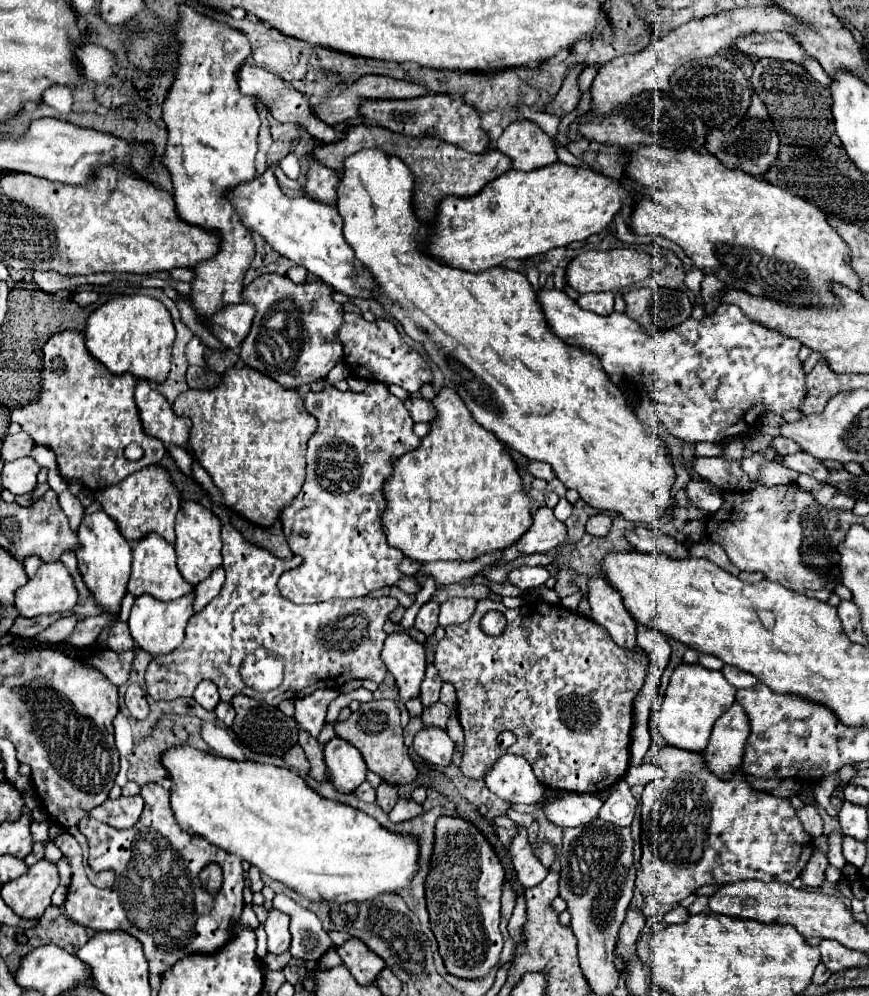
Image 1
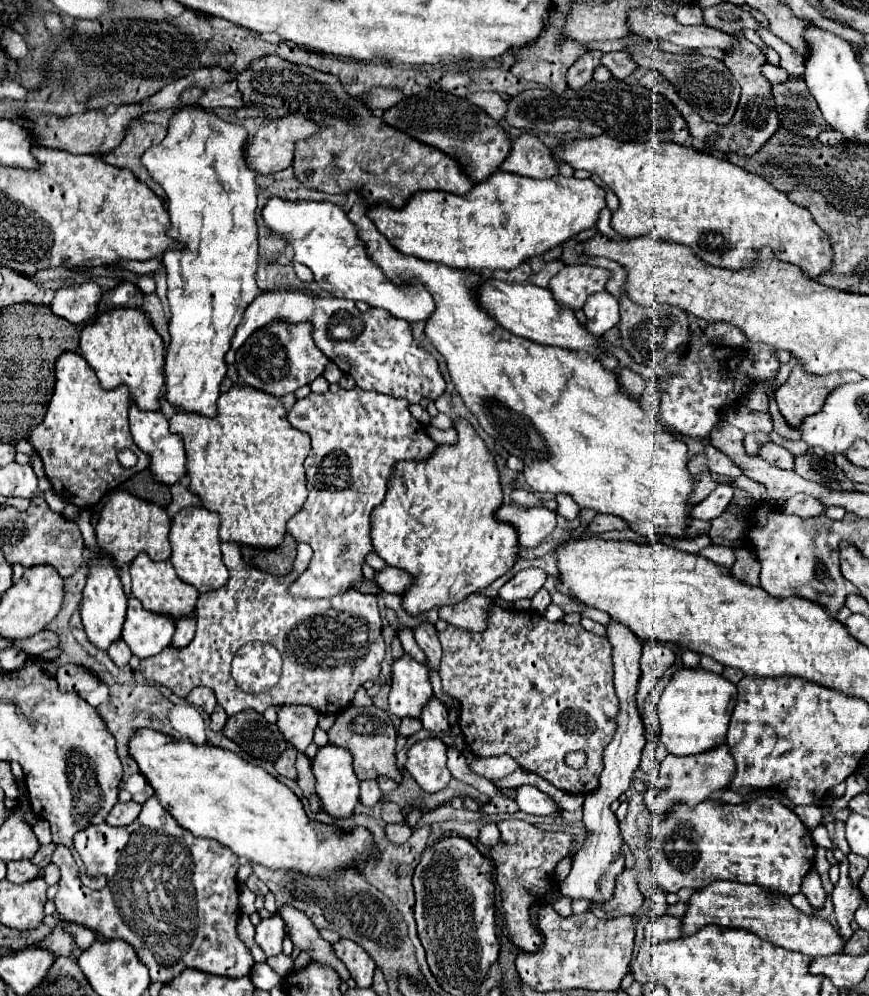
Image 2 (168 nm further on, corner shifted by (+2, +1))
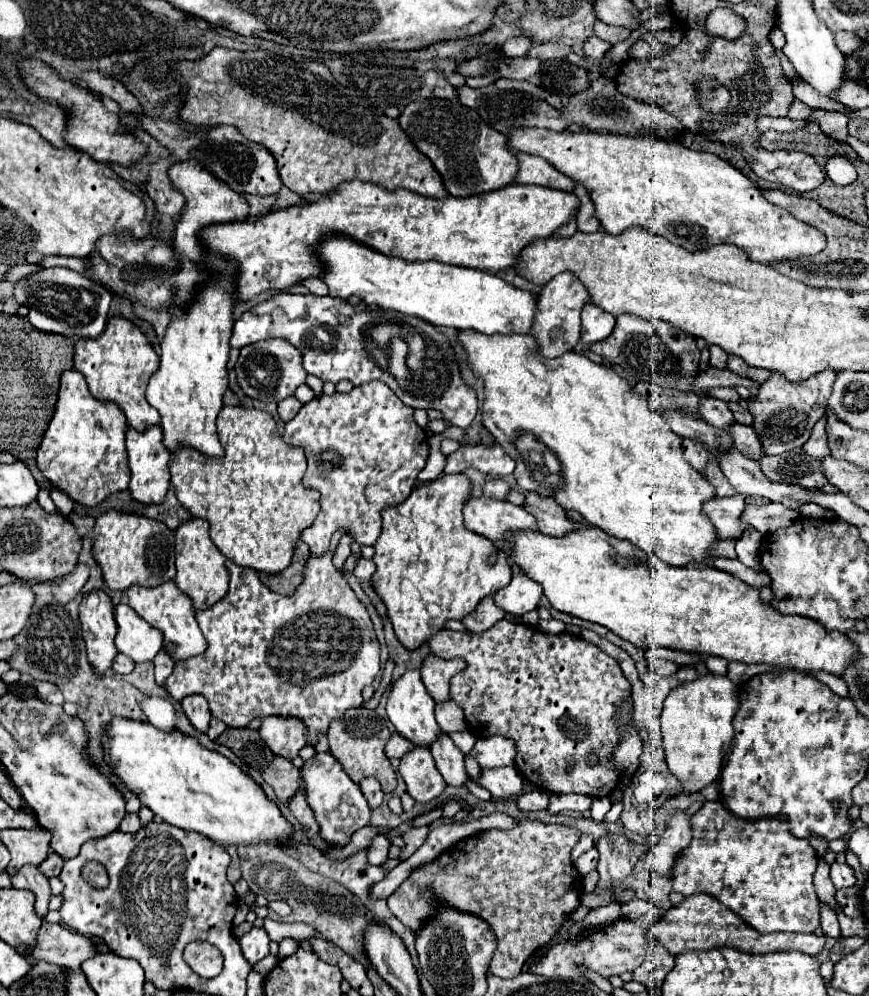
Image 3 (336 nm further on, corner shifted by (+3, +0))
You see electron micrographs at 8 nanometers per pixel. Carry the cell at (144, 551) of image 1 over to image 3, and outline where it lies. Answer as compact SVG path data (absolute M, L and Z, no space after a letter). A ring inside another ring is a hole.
M175 580L163 582L161 586L155 588L143 588L143 586L131 586L125 592L127 604L141 616L145 618L151 626L159 628L163 632L163 640L165 640L165 648L171 652L171 656L175 660L183 660L183 658L191 658L201 654L207 648L207 642L201 634L201 628L197 626L195 620L195 610L193 610L193 600L181 592L175 584Z

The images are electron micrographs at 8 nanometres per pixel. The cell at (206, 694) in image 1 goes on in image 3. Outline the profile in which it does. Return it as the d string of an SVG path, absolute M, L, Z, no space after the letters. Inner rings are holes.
M193 694L193 696L185 696L181 700L181 706L185 710L185 714L189 716L191 724L199 730L199 732L207 732L211 714L209 714L209 702L205 702L205 698L201 698L201 694Z

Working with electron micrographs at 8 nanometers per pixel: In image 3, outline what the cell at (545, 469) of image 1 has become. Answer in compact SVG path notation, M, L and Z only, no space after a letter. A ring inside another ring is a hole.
M463 444L463 446L459 446L459 450L449 454L443 473L461 472L465 468L477 468L485 474L505 476L505 474L513 474L515 462L513 462L513 458L509 458L509 454L505 454L505 450L499 444L495 444L495 446Z

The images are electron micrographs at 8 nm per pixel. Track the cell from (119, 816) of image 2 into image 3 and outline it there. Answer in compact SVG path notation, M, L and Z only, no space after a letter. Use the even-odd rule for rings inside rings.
M125 814L125 818L119 824L121 832L135 832L139 828L141 828L141 820L139 820L137 814Z

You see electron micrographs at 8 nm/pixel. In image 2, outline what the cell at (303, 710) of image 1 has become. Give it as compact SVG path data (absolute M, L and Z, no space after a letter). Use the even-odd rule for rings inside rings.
M286 705L280 707L276 725L284 735L284 739L296 751L304 751L312 743L314 729L318 725L318 713L314 713L314 709L306 709L306 705L296 705L296 707Z

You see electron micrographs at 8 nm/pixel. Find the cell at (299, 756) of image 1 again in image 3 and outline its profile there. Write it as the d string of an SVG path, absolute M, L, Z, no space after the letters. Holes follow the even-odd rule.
M275 756L273 762L263 770L265 782L275 788L275 794L281 802L287 802L299 790L299 776L299 768L295 768L291 760L279 756Z

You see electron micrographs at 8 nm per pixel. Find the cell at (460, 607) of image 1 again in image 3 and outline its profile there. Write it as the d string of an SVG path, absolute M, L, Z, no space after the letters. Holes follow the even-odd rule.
M485 596L471 614L467 614L465 618L461 618L461 624L463 624L469 632L485 632L485 630L489 630L495 622L499 622L503 616L505 616L505 612L495 606L493 596Z

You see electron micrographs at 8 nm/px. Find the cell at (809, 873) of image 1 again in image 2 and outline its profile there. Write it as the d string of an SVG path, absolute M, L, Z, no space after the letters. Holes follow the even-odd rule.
M810 871L806 875L806 881L802 883L802 893L806 895L808 903L814 907L814 909L822 909L824 903L826 903L826 893L822 889L822 883L820 883L820 877L816 875L816 871Z

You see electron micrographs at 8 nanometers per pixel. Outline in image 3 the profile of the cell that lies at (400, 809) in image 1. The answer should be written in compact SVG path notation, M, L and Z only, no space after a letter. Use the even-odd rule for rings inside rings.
M377 834L373 838L373 842L371 842L371 846L369 846L369 854L367 854L369 862L371 864L383 864L383 862L387 862L389 846L391 846L389 838L385 834Z

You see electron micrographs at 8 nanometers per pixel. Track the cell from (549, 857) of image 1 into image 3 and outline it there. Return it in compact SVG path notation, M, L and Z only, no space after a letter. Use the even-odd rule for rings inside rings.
M519 818L521 824L513 830L483 830L475 836L461 840L459 844L445 850L439 858L423 868L415 870L389 898L387 904L391 912L411 930L419 926L433 914L437 902L445 902L463 912L473 912L479 918L485 918L497 936L497 950L491 960L489 972L501 978L513 978L521 972L523 964L531 954L543 948L565 922L565 918L579 906L579 886L581 874L571 862L571 850L579 842L579 830L559 824L543 824Z

